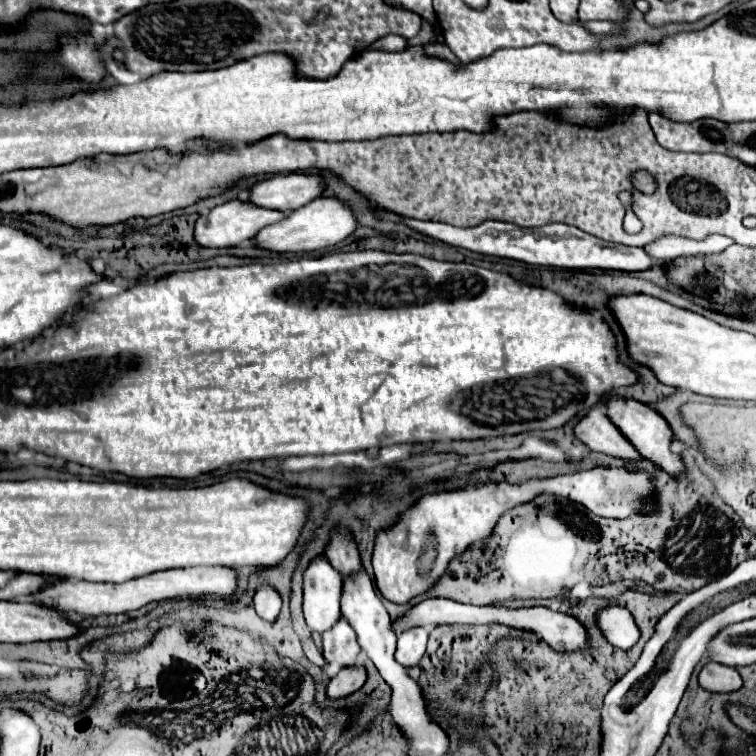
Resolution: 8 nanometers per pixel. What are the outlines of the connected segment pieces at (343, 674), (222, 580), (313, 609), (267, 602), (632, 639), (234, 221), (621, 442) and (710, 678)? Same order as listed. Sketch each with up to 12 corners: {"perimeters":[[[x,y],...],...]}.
{"perimeters":[[[364,666],[343,668],[327,687],[330,698],[344,698],[366,682]],[[224,566],[122,584],[60,580],[34,602],[62,614],[122,614],[150,602],[232,596]],[[324,556],[304,570],[304,618],[326,632],[340,620],[342,576]],[[260,584],[254,594],[258,616],[274,622],[280,614],[278,592]],[[624,606],[600,608],[596,624],[620,650],[640,640],[636,620]],[[230,200],[200,216],[194,238],[204,248],[252,244],[260,228],[284,218]],[[604,406],[574,424],[574,436],[594,452],[624,460],[636,448],[608,420]],[[708,662],[700,686],[708,692],[736,692],[742,678],[736,668]]]}

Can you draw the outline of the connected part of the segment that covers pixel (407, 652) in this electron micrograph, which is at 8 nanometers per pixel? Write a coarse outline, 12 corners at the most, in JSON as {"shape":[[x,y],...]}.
{"shape":[[426,628],[398,634],[396,660],[416,666],[428,642]]}

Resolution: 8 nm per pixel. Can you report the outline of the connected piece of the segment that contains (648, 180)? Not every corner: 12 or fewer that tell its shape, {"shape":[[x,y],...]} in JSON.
{"shape":[[636,172],[632,184],[642,194],[656,190],[656,178],[648,172]]}

